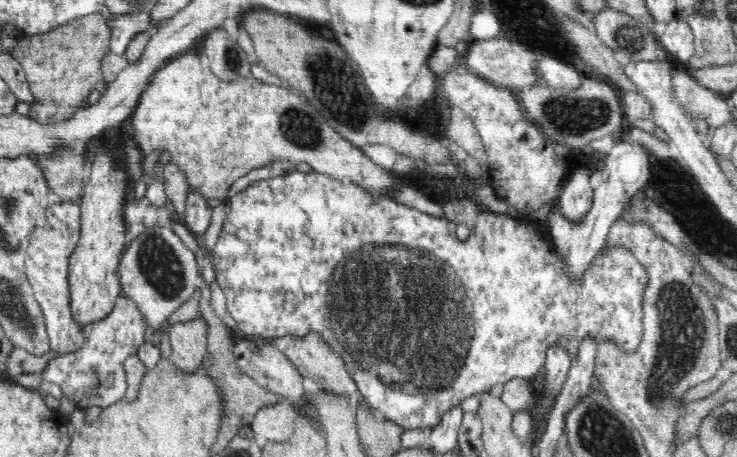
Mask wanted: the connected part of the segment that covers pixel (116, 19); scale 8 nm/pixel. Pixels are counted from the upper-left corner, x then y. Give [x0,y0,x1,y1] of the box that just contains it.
[106,12,159,55]

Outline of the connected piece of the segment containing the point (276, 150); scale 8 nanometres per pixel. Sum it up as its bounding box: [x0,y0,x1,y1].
[130,52,399,199]

